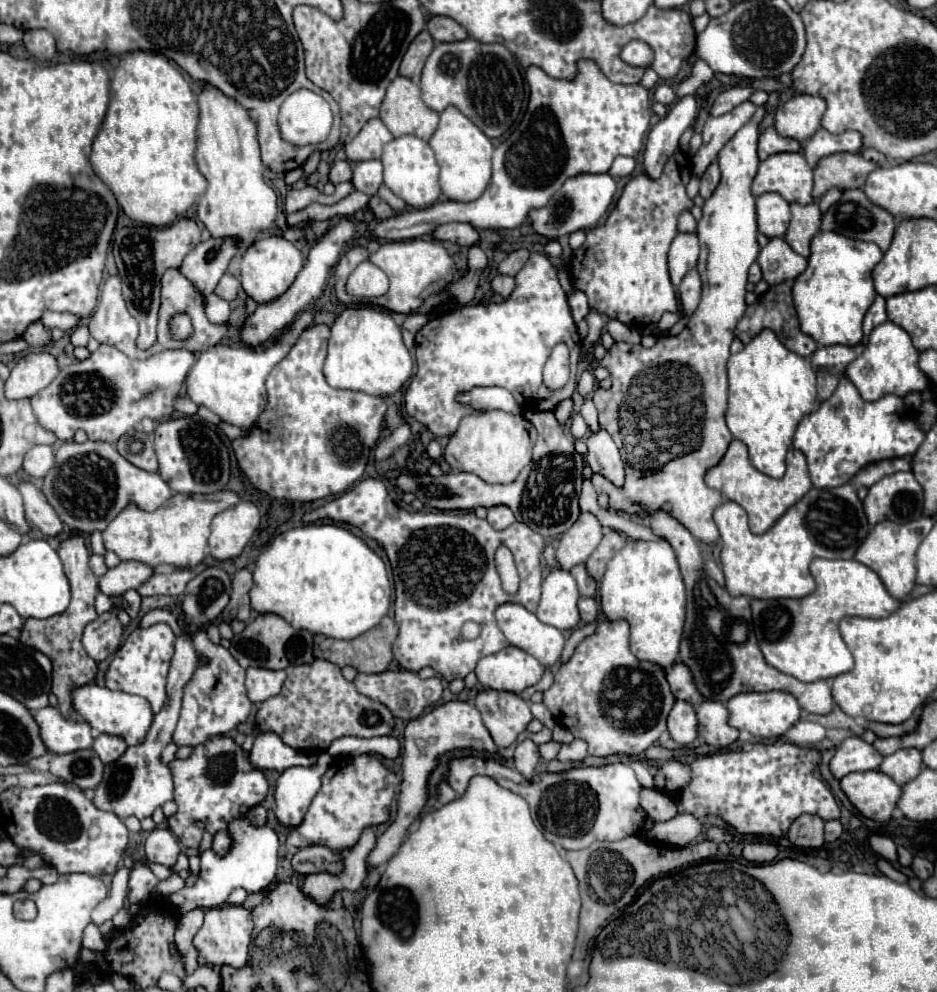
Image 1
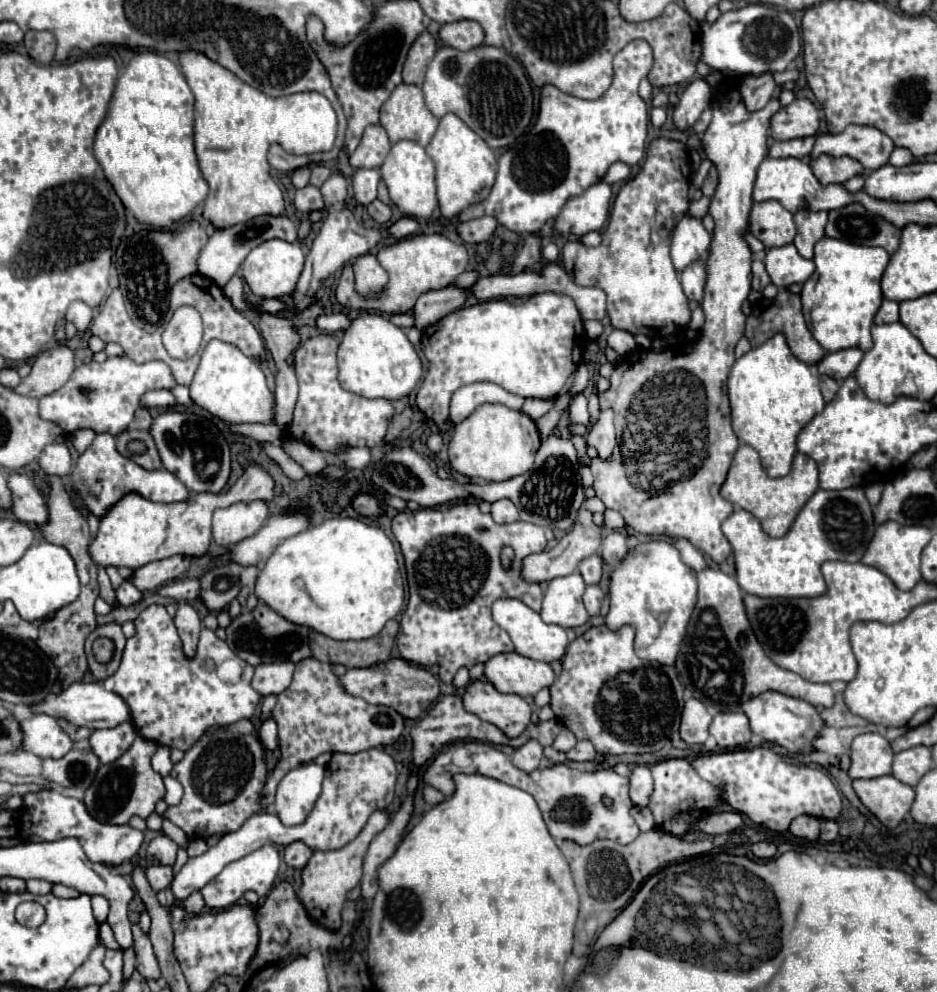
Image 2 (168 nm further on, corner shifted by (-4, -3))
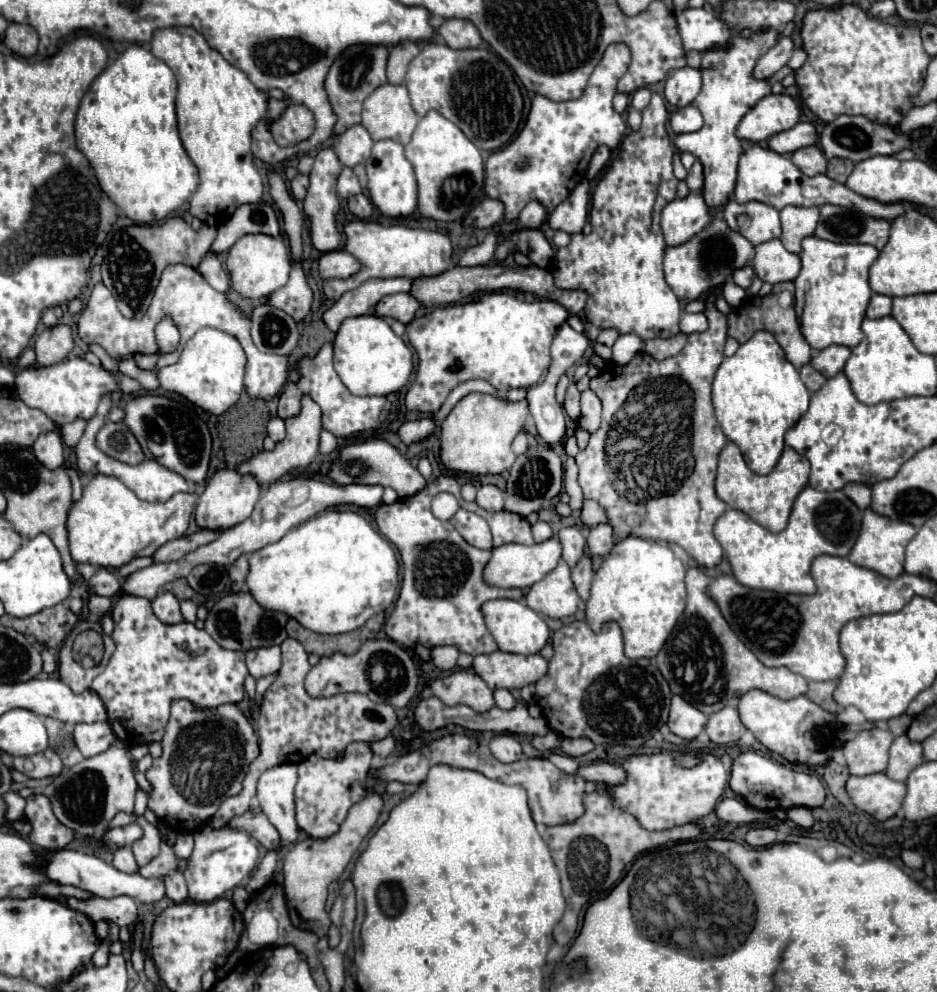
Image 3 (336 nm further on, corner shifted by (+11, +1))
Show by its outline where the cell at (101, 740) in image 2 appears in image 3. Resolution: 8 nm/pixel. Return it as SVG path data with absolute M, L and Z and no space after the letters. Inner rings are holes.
M108 722L76 724L76 728L74 728L74 742L80 748L84 758L92 758L100 752L106 752L114 740L116 740L116 736Z

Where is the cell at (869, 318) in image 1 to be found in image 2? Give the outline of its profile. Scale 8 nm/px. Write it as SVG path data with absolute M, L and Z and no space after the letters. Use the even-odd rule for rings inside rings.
M883 300L879 312L875 314L875 324L887 324L887 322L899 322L899 304L893 300Z

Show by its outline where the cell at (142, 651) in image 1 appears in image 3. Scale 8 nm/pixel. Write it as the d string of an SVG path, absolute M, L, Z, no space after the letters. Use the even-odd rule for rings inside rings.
M124 594L120 600L114 604L112 610L114 618L114 642L116 650L110 656L110 662L106 664L106 670L94 678L92 690L102 698L108 710L108 722L114 730L114 734L128 746L136 744L150 744L150 742L160 742L164 736L166 722L170 718L170 708L174 700L188 700L196 708L216 708L220 704L238 704L244 700L246 690L244 690L244 678L248 674L246 664L244 664L244 652L232 652L220 648L204 629L199 629L190 622L180 622L180 624L162 624L150 606L150 600L140 598L140 596L130 596ZM208 664L216 666L216 672L208 672Z

